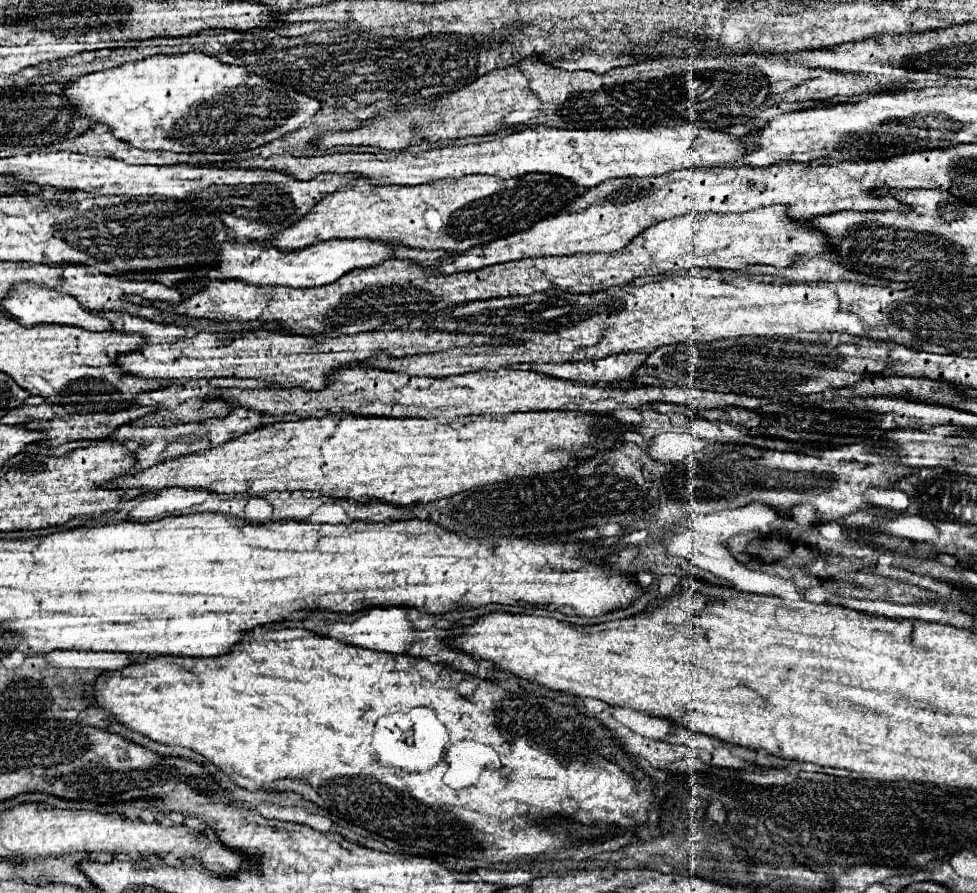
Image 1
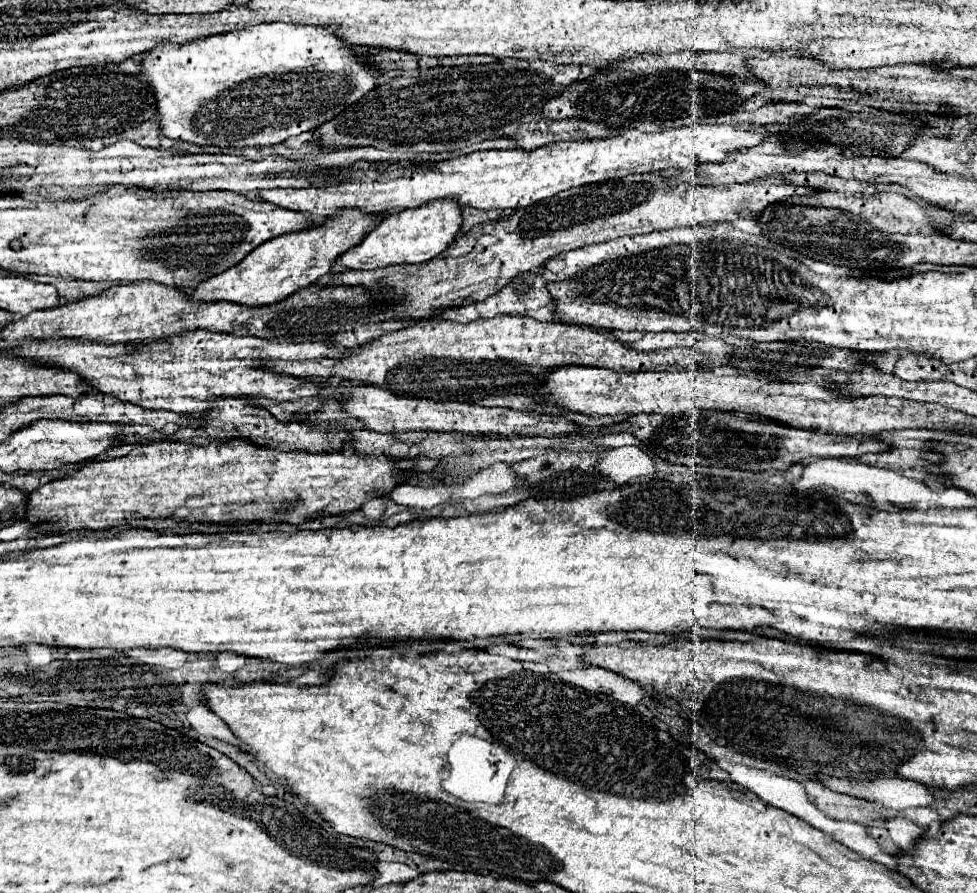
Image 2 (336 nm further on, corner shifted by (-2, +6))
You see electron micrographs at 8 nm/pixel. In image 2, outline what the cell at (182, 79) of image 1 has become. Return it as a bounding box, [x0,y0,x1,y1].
[141,23,377,147]

